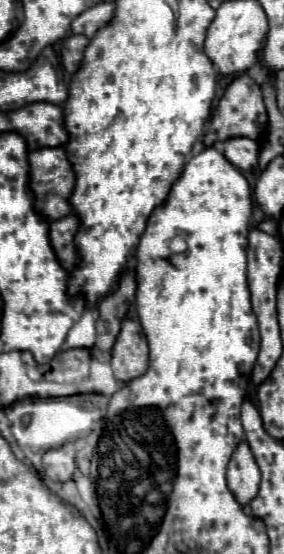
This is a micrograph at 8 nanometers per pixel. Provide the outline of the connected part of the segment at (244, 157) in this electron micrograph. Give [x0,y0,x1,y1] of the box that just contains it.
[221,137,259,171]

